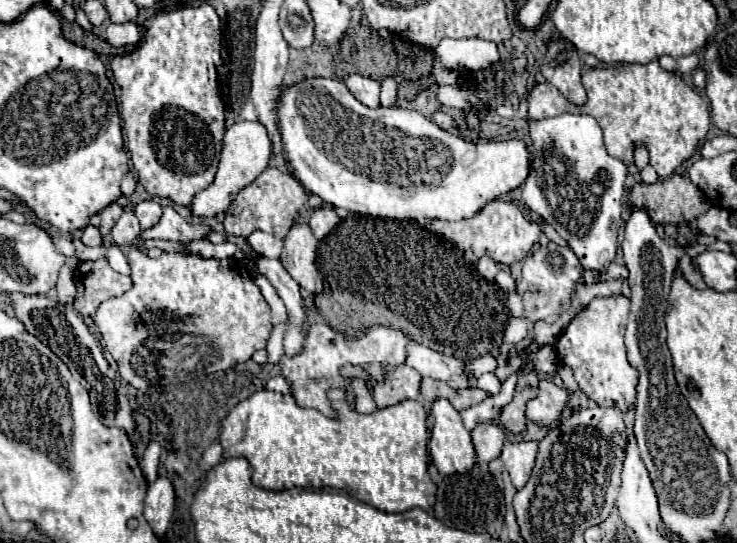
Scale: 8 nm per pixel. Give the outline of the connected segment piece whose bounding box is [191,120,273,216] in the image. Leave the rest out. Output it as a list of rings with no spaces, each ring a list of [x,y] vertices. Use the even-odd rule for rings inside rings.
[[[241,120],[241,122],[235,122],[233,126],[229,126],[223,136],[223,150],[221,150],[219,170],[215,174],[215,180],[209,188],[205,188],[203,192],[199,192],[195,196],[195,200],[191,204],[191,212],[195,216],[217,216],[217,214],[227,212],[235,194],[241,188],[245,188],[247,184],[251,184],[269,166],[271,154],[273,154],[273,144],[261,122]]]

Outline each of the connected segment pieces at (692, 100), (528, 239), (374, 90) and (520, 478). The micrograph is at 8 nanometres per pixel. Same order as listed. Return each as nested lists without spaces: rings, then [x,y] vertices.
[[[655,60],[645,66],[621,64],[615,68],[589,68],[583,72],[583,86],[589,90],[589,100],[585,106],[577,108],[575,104],[563,100],[559,90],[549,82],[537,84],[529,94],[529,118],[543,120],[563,112],[589,114],[599,122],[605,148],[611,156],[631,164],[635,148],[633,142],[641,140],[649,148],[651,166],[661,178],[669,178],[683,160],[691,158],[709,130],[707,102],[695,94],[695,90],[687,86],[679,74],[663,70]]]
[[[501,198],[483,206],[469,220],[457,220],[457,222],[431,220],[425,228],[429,232],[435,232],[435,234],[443,236],[447,242],[455,244],[463,252],[463,256],[469,264],[477,264],[477,260],[481,256],[489,256],[493,262],[505,264],[505,266],[511,266],[513,262],[525,260],[529,250],[533,248],[533,244],[539,242],[542,234],[540,226],[529,222],[513,202],[507,202],[507,200],[501,200]]]
[[[351,74],[345,80],[345,84],[347,84],[349,92],[359,102],[363,102],[365,106],[369,106],[369,108],[377,108],[379,106],[379,82],[377,80],[361,76],[361,74]]]
[[[516,440],[503,446],[501,460],[511,476],[513,486],[519,490],[527,484],[531,470],[535,466],[535,456],[538,452],[538,442]]]

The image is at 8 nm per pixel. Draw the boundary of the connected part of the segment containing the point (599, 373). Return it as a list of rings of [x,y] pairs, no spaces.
[[[625,296],[595,298],[587,308],[583,308],[563,330],[561,338],[555,342],[557,358],[561,364],[573,368],[579,388],[593,398],[599,406],[629,410],[635,402],[635,388],[639,374],[625,356],[625,326],[629,318],[629,300]]]

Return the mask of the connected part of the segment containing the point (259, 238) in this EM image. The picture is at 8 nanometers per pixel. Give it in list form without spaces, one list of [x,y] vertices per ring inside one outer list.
[[[253,232],[247,238],[247,242],[255,254],[265,256],[265,258],[279,258],[279,254],[283,250],[283,242],[267,232]]]

